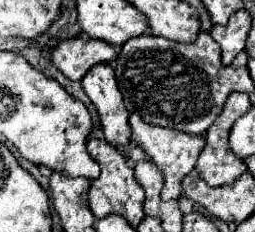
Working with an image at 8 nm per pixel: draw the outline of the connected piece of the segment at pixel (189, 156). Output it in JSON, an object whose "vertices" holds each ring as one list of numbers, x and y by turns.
{"vertices":[[138,113,130,115,130,127,132,127,132,139,144,149,144,153,152,159,152,163,162,171,164,175,164,187,162,187,162,199,178,199,182,195,180,191,180,181,182,177,186,177,188,173,192,173,196,159,204,147,204,135,188,135,182,131,174,131,174,129,164,129,164,127,156,127,156,125,148,125]]}

